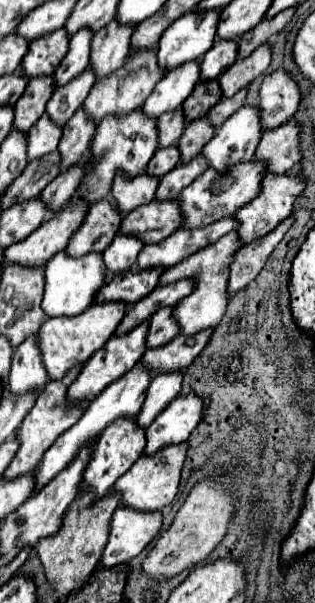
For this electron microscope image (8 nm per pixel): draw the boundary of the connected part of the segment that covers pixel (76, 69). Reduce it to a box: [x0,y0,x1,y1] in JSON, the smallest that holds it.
[53,30,91,88]

